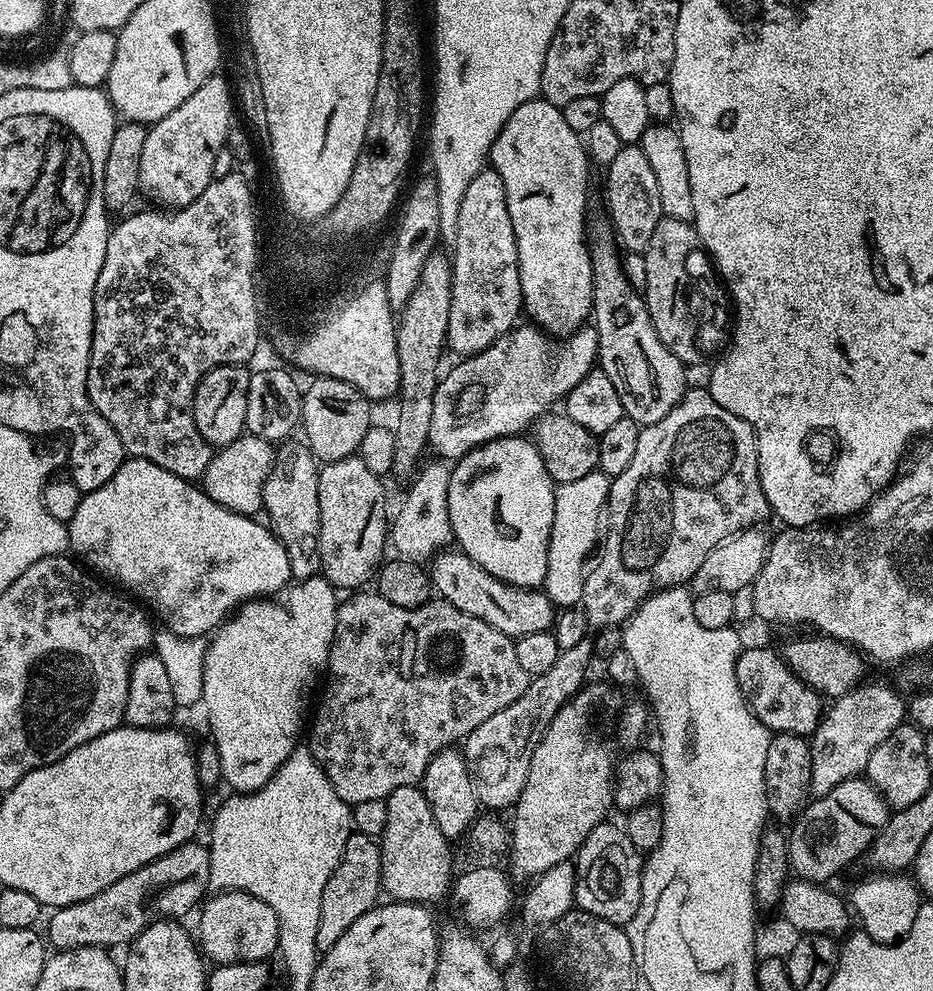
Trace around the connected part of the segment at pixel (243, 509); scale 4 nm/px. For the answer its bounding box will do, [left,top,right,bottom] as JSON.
[202,435,276,517]

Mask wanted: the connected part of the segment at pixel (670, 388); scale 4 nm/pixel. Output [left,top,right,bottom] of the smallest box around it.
[590,231,686,425]

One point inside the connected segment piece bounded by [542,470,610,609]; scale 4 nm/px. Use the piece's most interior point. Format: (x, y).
(578, 505)

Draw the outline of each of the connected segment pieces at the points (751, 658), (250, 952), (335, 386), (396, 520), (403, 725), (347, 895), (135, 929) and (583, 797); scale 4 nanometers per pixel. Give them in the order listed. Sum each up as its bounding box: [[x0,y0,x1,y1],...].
[[736,648,826,737],[198,890,278,965],[300,376,374,465],[390,463,454,561],[306,590,530,806],[317,831,382,950],[46,842,210,950],[510,683,650,878]]

